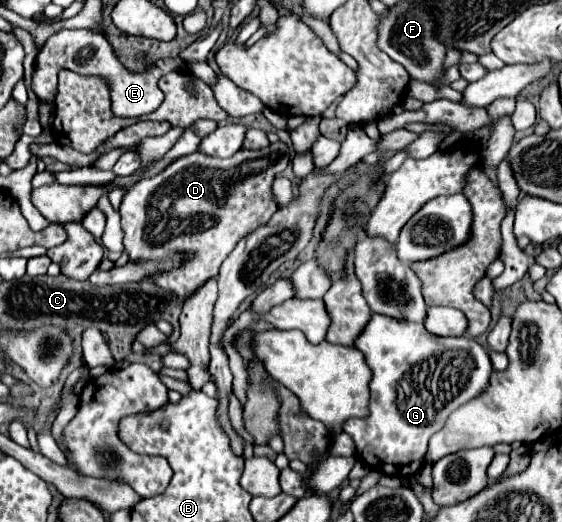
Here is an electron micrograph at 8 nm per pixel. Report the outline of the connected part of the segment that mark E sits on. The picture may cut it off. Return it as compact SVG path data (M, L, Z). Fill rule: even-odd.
M59 30L55 32L41 48L41 52L35 58L33 64L33 92L37 94L37 98L41 102L49 102L53 104L55 94L57 94L57 72L67 68L73 70L77 74L95 74L95 76L103 76L107 78L110 85L111 109L118 117L140 117L143 114L149 114L153 110L159 108L163 94L157 88L157 80L171 72L171 70L181 70L181 66L185 68L185 64L181 62L181 58L174 57L171 59L158 59L147 68L145 72L131 72L127 70L119 58L115 56L113 48L109 46L109 42L105 40L103 34L93 32L93 30Z

